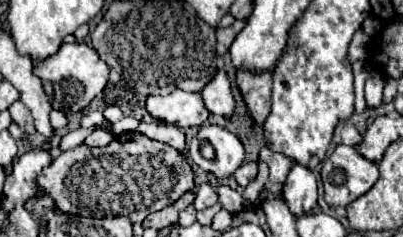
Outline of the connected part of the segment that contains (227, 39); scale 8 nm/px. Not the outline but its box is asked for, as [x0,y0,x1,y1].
[217,21,245,55]

